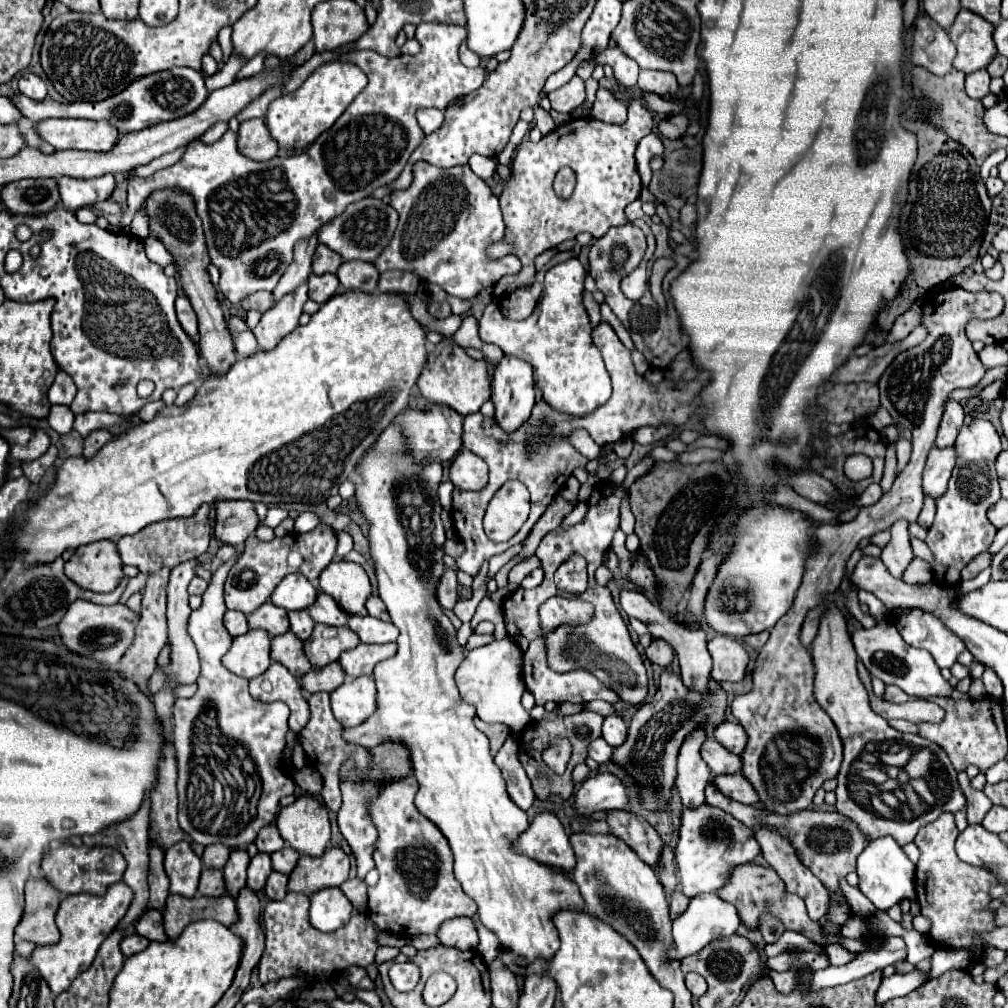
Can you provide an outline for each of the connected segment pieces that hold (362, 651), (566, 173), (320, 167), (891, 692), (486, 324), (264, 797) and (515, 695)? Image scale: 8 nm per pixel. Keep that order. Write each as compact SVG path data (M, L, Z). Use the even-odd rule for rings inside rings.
M360 643L358 647L344 651L340 655L340 665L350 677L372 675L372 669L376 667L376 663L392 657L394 653L396 653L396 643L384 643L384 645Z
M562 167L558 173L556 173L556 179L554 179L554 191L558 197L566 199L572 195L576 187L576 175L574 171L570 171L570 167Z
M418 25L416 39L422 43L418 55L398 55L394 59L382 57L372 51L348 51L338 59L354 61L366 77L368 85L364 91L348 105L344 115L326 131L314 145L304 153L294 157L274 157L270 161L258 163L244 157L236 149L236 133L226 131L216 143L206 145L202 141L192 141L186 145L182 159L166 169L156 171L154 175L140 179L130 177L128 185L128 209L122 213L120 227L130 225L134 211L146 201L148 193L164 187L180 187L190 193L196 201L198 215L204 223L208 253L212 263L220 269L220 291L224 297L238 305L240 299L254 291L272 291L278 285L278 279L294 259L294 245L300 239L310 239L322 223L328 223L340 215L350 203L370 197L382 185L390 185L400 171L404 169L412 151L422 143L424 131L416 121L416 111L422 107L446 109L450 101L458 95L468 95L476 91L486 75L486 69L476 67L468 69L458 59L458 47L466 39L466 29L460 25Z
M886 685L886 693L884 693L884 697L886 697L886 701L892 701L892 703L908 703L908 701L916 699L916 697L904 693L902 689L894 687L894 685Z
M572 257L546 273L544 293L530 317L510 321L500 315L498 305L488 305L480 319L480 339L496 343L504 355L528 361L534 369L534 383L542 391L544 401L552 409L576 417L592 413L612 395L610 375L592 343L592 327L582 305L584 275L586 271L582 263Z
M236 557L218 567L212 583L208 585L206 593L202 595L202 605L198 611L192 611L188 617L188 635L196 643L198 655L200 655L200 677L198 677L198 691L190 699L176 699L174 703L174 747L176 747L176 761L178 761L178 821L180 827L200 845L214 845L222 843L230 849L246 847L250 845L258 831L270 823L274 823L280 799L294 793L294 781L284 771L282 765L282 753L286 749L286 731L288 731L288 717L290 709L284 703L264 703L250 695L248 691L248 679L238 677L230 673L222 665L222 655L232 645L232 635L222 625L222 617L226 611L224 605L224 581L228 575L230 565L234 565ZM208 709L216 709L216 725L218 731L206 731L198 729L196 721L202 713Z
M506 637L502 641L492 641L490 645L468 651L454 679L462 699L476 707L478 717L482 721L504 723L514 733L522 731L530 721L530 715L524 711L520 703L520 697L526 691L522 681L522 649L518 649L512 637Z

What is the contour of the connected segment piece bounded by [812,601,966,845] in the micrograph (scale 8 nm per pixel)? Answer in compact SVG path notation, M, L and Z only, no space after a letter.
M826 601L828 613L822 617L820 621L820 631L818 637L812 643L812 659L814 659L814 667L816 667L816 681L814 681L814 697L820 703L820 707L832 717L834 725L838 727L838 731L842 733L842 743L844 743L844 761L838 773L838 787L836 787L836 811L840 811L842 815L850 817L854 823L858 823L858 827L870 837L870 839L878 839L878 837L894 837L900 845L906 845L910 841L914 841L918 829L930 821L934 821L940 811L952 811L956 813L958 809L964 807L966 799L962 795L962 789L956 781L956 771L948 769L948 765L940 765L940 771L936 775L928 775L928 783L930 789L934 793L934 805L928 807L928 811L922 811L918 815L918 793L912 789L910 783L900 783L898 779L888 779L884 783L874 783L872 779L866 779L862 783L864 773L868 773L868 763L878 763L882 753L896 753L906 745L914 745L914 747L926 747L932 753L942 753L942 749L928 741L922 739L918 735L910 735L910 733L900 733L896 729L892 729L882 717L878 717L870 705L868 705L868 693L856 673L856 651L854 645L850 641L850 635L846 631L846 621L842 611L832 605L830 601Z

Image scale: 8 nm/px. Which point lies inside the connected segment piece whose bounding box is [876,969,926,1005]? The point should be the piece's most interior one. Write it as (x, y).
(899, 984)

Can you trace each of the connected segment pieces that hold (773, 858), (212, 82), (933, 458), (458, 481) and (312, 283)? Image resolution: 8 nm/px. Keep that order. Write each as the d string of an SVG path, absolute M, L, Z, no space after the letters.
M768 825L756 827L756 829L754 829L754 837L756 837L756 841L758 841L760 847L762 847L762 855L764 855L766 863L784 879L786 891L796 893L796 895L800 895L800 897L806 901L806 909L808 909L810 919L820 921L822 917L826 917L828 911L830 911L830 893L828 893L828 889L822 885L822 881L820 881L818 877L814 877L814 873L810 873L810 869L808 869L806 865L802 865L802 861L798 859L796 849L794 849L794 845L792 845L786 837L782 837L778 831L770 829Z
M232 57L228 59L228 63L224 63L224 67L220 71L216 71L214 75L204 75L204 83L206 83L206 89L208 93L212 93L214 89L220 89L220 87L226 87L230 83L234 83L238 71L242 69L246 61L238 61L238 57Z
M956 445L944 447L944 449L934 447L928 455L926 469L922 475L924 493L932 495L934 499L940 497L946 491L946 485L948 485L954 465L956 465Z
M462 449L452 459L448 477L454 483L454 487L462 491L478 491L488 481L488 467L478 455L474 455L468 449Z
M328 273L328 275L310 275L308 277L308 297L312 299L312 301L316 301L316 303L326 303L332 295L336 295L336 291L338 291L338 285L340 285L340 281L338 281L338 277L336 275L332 275L332 273Z

